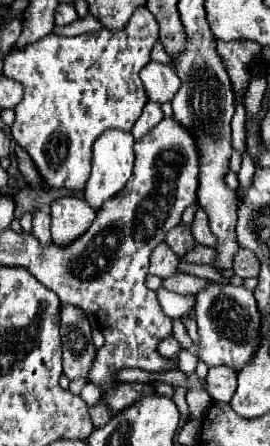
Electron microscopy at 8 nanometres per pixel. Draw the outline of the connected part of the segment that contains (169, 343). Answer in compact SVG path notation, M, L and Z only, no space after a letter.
M167 336L167 338L159 344L159 354L167 356L167 358L175 358L179 350L181 350L181 344L179 344L173 336Z

